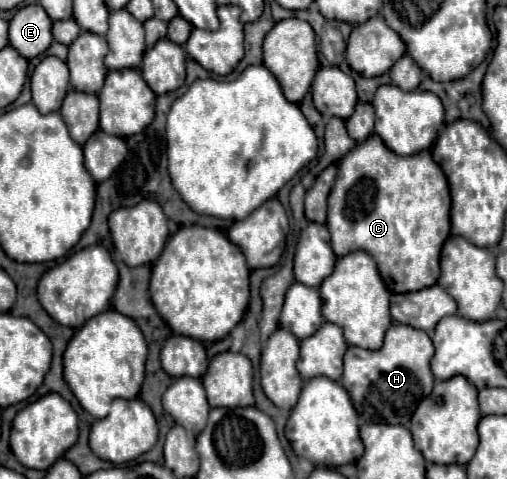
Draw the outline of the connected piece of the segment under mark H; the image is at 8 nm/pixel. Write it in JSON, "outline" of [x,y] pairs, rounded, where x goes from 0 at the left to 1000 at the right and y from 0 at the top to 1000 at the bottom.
{"outline":[[[777,674],[761,691],[757,720],[746,733],[686,724],[671,800],[690,820],[714,883],[805,887],[824,841],[848,825],[856,808],[856,783],[848,775],[852,741],[856,720],[844,695],[789,674]]]}

